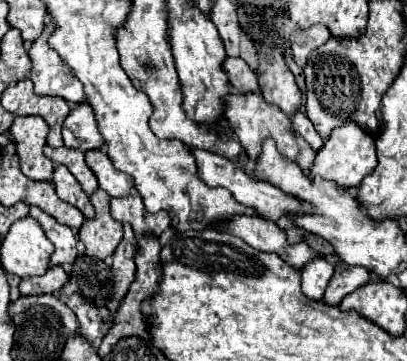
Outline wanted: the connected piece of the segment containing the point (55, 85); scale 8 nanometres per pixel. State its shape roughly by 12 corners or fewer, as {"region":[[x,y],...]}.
{"region":[[54,21],[32,43],[36,95],[86,103],[82,83],[48,45]]}

